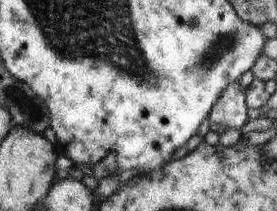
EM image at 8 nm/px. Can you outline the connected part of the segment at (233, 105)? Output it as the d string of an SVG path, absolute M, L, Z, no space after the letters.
M237 82L229 84L225 88L224 95L221 96L212 113L209 116L209 130L225 132L227 129L241 130L248 122L248 107L246 106L246 94L243 86Z

